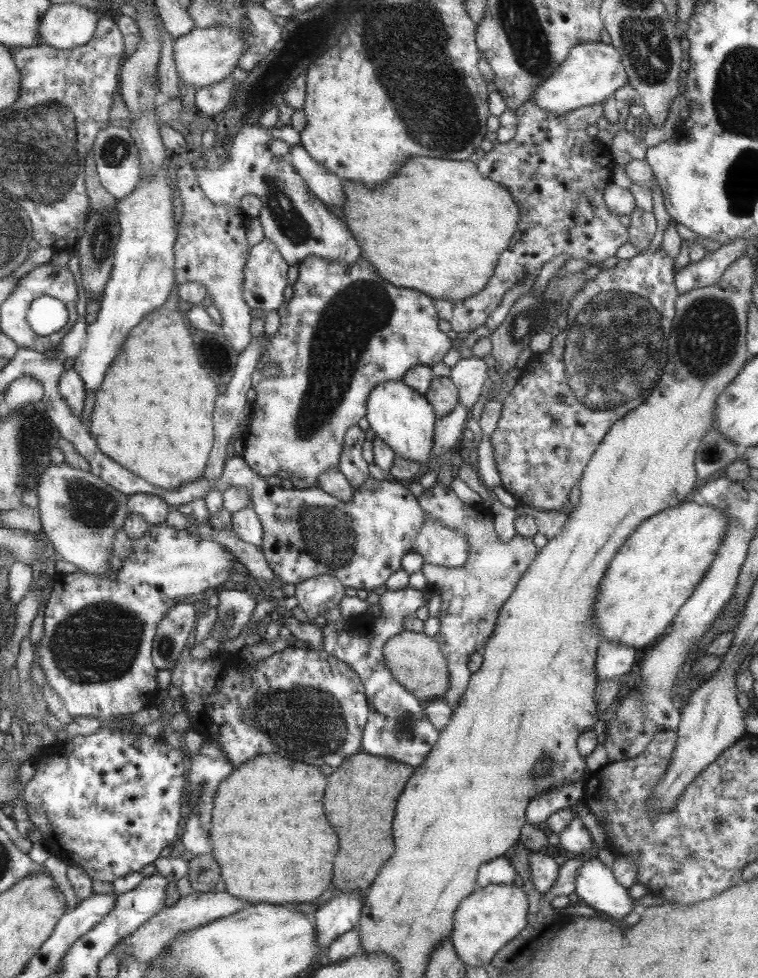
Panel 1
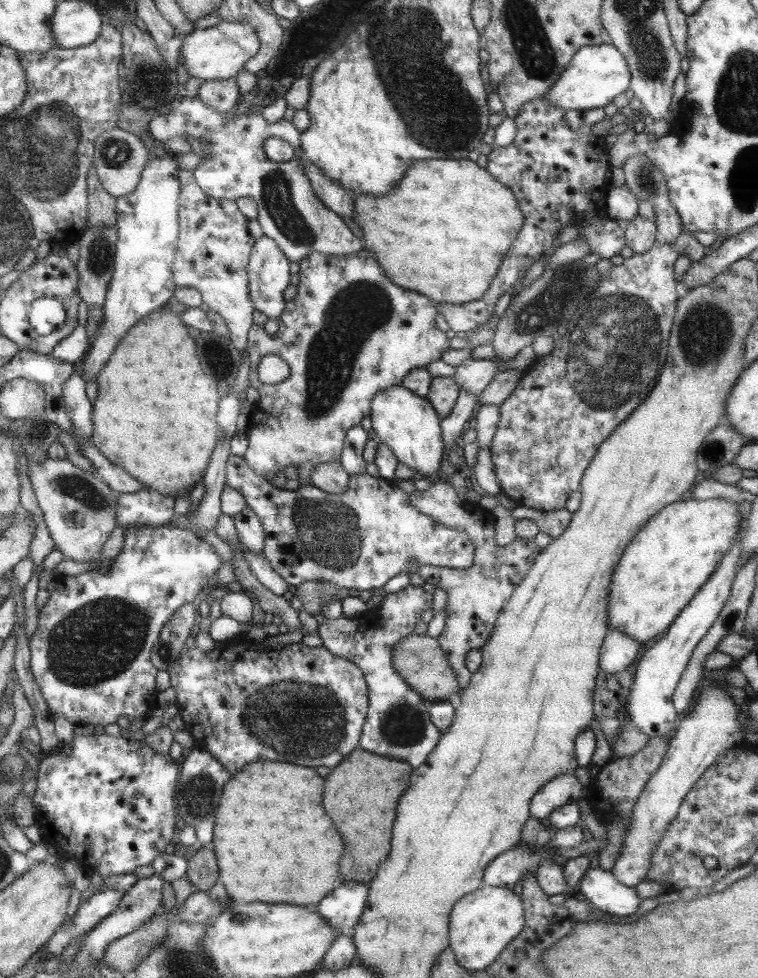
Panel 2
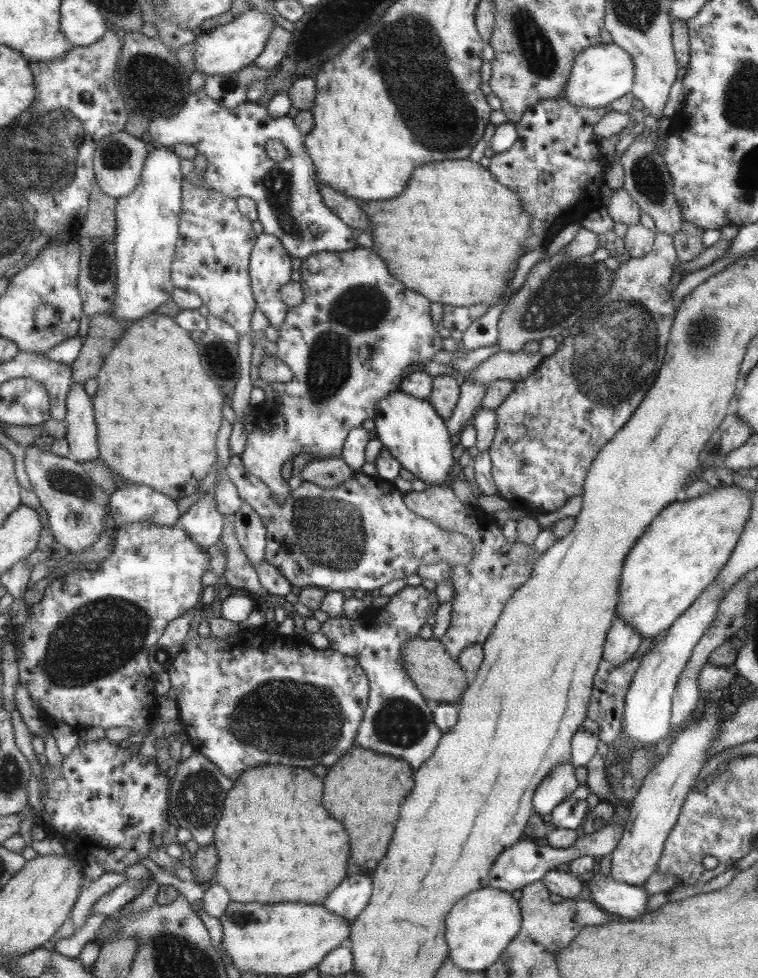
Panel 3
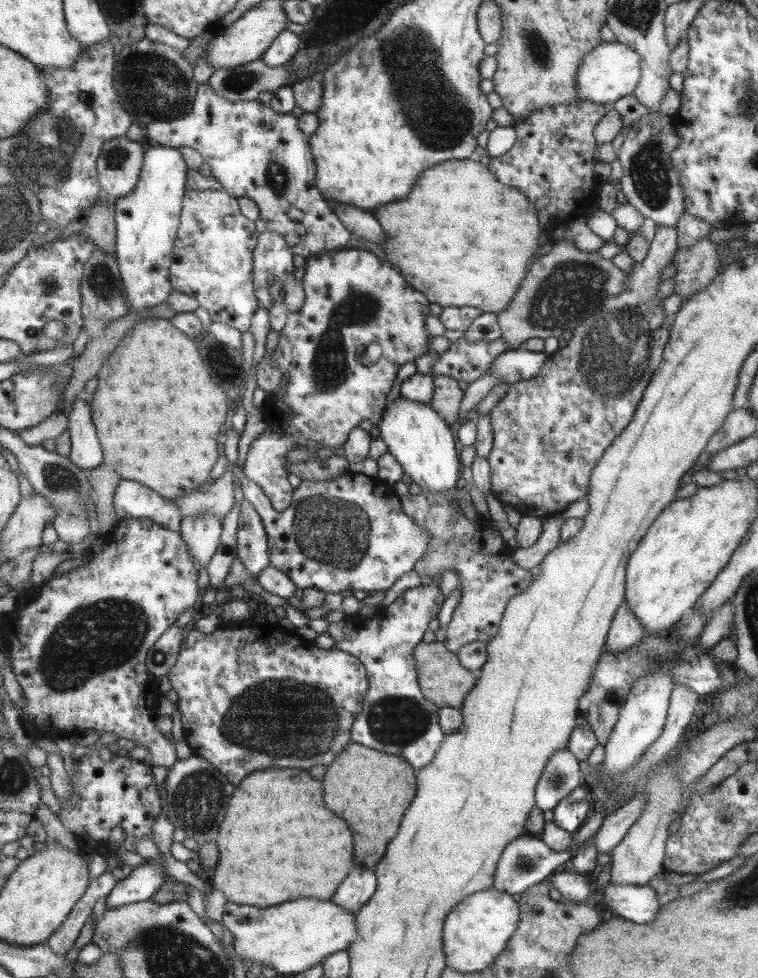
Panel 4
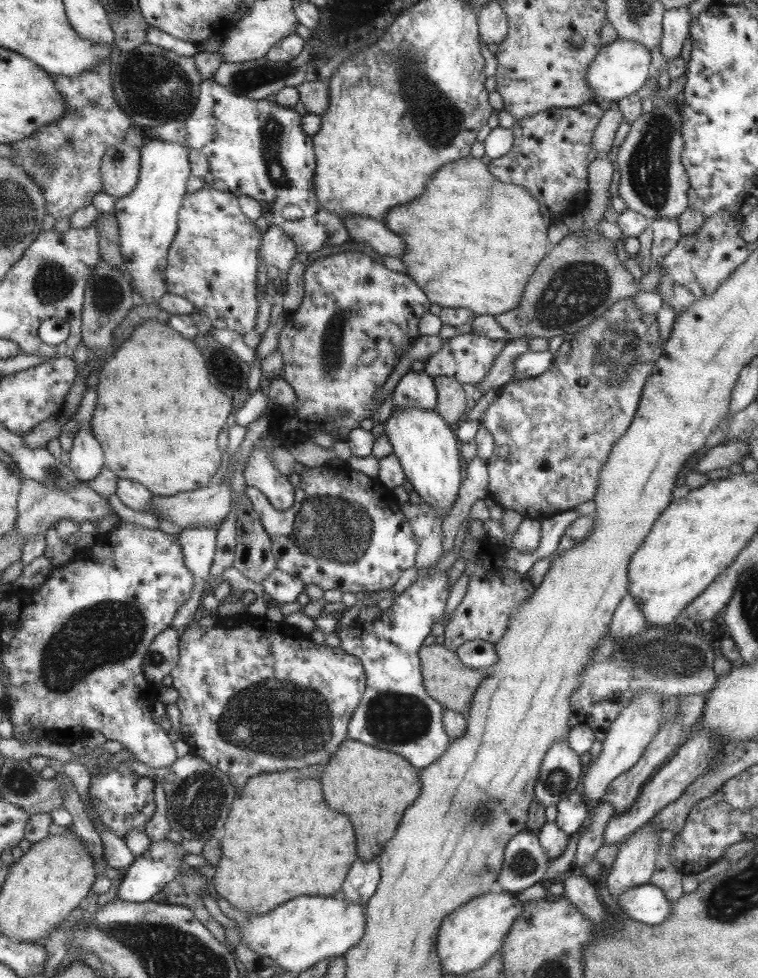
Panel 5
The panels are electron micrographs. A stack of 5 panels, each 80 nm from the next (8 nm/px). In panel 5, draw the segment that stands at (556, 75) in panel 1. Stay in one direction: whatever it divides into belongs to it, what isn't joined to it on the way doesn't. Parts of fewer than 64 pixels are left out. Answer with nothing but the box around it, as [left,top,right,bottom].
[586,38,651,103]

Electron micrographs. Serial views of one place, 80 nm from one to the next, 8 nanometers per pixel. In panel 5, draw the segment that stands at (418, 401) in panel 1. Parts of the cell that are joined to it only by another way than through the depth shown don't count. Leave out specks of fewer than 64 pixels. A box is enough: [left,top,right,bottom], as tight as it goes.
[383,407,460,518]

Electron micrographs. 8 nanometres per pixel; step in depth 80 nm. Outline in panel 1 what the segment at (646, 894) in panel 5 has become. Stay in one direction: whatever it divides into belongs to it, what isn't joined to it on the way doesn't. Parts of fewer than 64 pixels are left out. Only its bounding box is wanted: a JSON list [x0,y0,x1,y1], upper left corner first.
[572,856,635,924]

